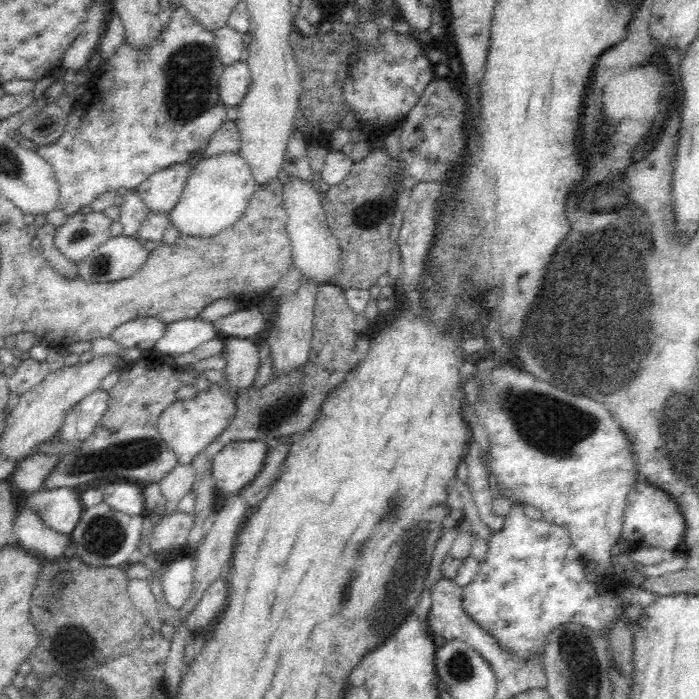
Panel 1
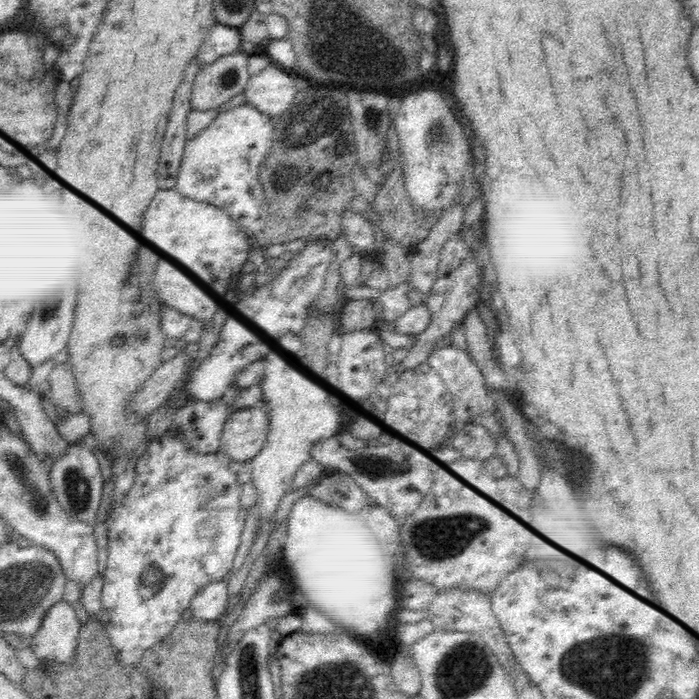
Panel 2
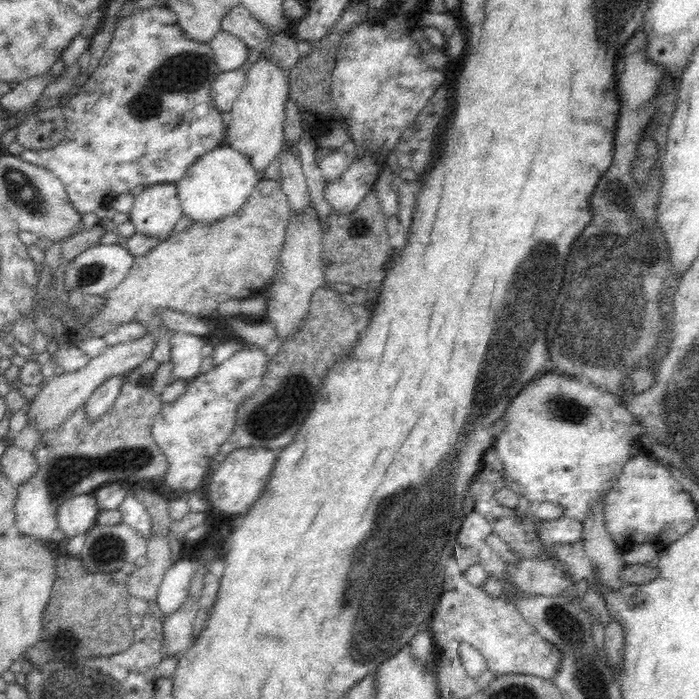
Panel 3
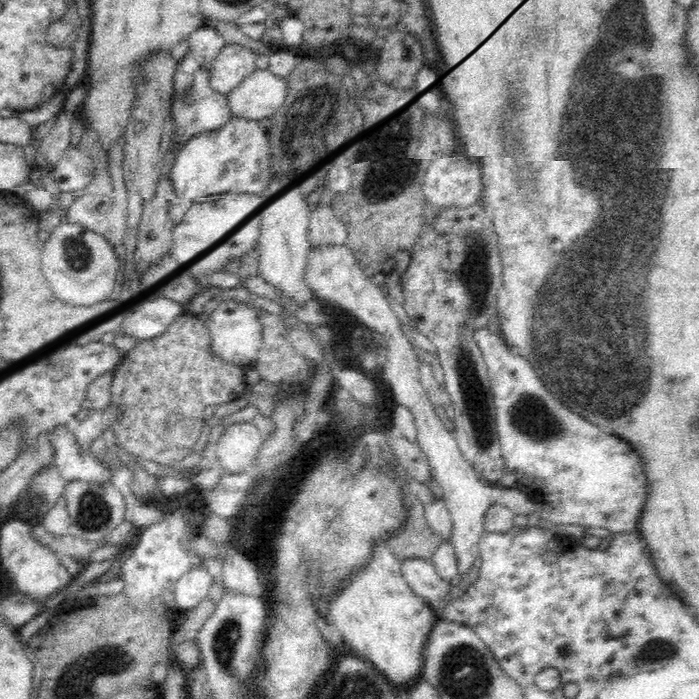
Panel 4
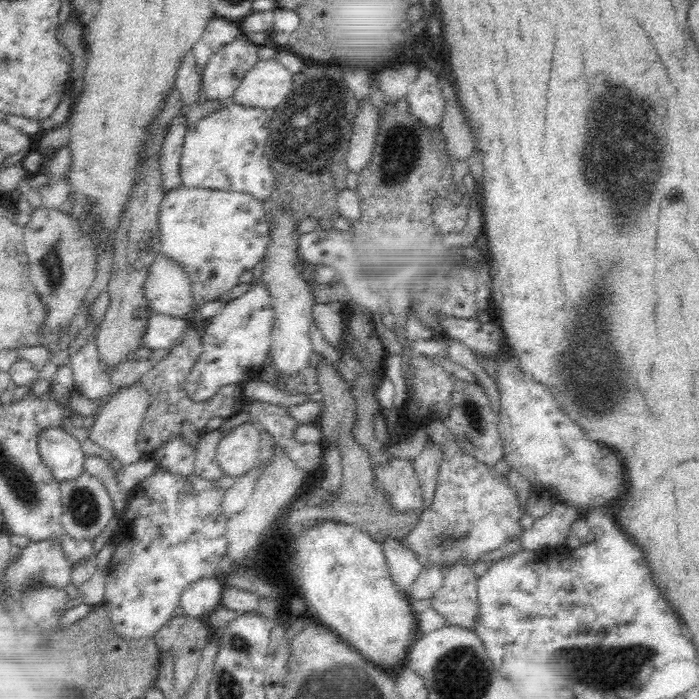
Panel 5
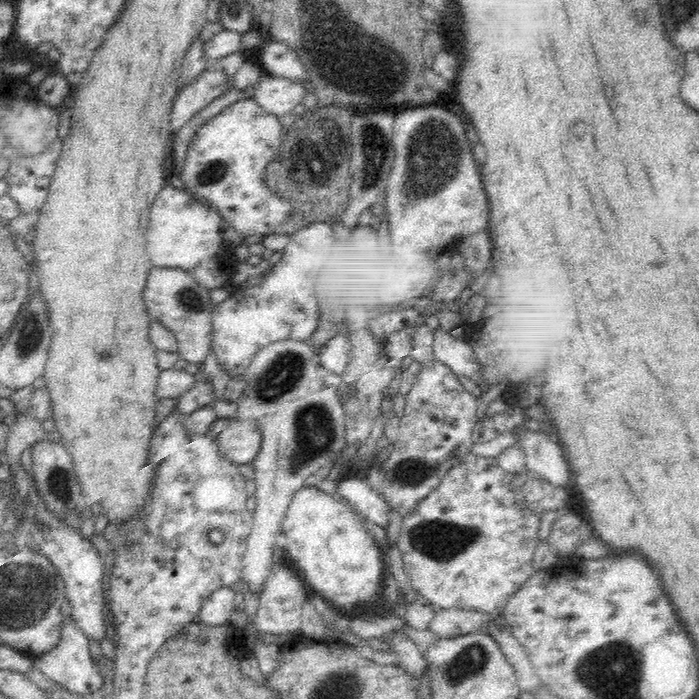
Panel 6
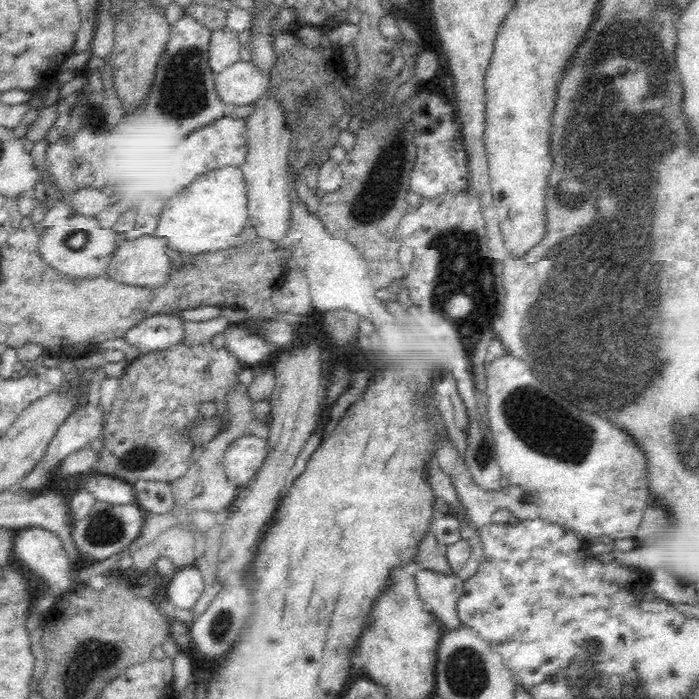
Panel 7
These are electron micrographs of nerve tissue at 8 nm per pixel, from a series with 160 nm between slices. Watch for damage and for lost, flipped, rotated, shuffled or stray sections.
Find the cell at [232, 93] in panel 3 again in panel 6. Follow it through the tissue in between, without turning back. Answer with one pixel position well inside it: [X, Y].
[278, 97]

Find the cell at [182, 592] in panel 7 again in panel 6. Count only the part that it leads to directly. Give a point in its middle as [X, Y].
[219, 608]

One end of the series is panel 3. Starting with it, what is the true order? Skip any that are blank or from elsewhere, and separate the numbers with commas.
3, 1, 7, 4, 5, 2, 6

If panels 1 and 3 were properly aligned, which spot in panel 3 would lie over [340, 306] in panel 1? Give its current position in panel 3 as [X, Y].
[339, 314]

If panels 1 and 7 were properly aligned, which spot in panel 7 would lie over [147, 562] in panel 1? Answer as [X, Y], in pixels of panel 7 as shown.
[154, 562]

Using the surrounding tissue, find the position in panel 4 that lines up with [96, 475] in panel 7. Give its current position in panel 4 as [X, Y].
[89, 465]

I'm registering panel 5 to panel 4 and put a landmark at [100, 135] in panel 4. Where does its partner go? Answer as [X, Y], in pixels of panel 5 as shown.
[102, 128]

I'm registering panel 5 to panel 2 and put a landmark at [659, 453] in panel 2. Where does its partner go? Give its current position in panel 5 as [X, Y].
[663, 447]

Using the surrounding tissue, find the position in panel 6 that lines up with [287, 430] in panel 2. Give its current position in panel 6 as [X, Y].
[287, 437]

